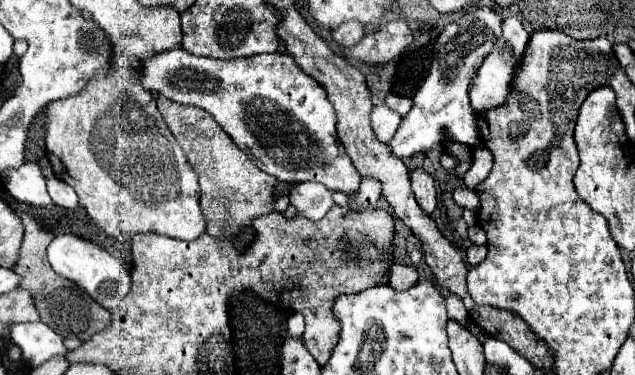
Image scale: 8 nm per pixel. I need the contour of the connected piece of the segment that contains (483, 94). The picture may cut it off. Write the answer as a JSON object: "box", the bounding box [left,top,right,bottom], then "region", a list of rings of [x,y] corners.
{"box":[470,17,530,113],"region":[[[508,17],[502,21],[502,35],[496,37],[492,51],[486,55],[484,63],[476,71],[472,87],[470,87],[470,101],[472,101],[474,111],[482,113],[488,109],[496,109],[508,101],[508,95],[512,91],[514,73],[520,67],[520,59],[528,47],[528,41],[530,41],[530,33],[524,29],[524,25],[516,17]]]}

